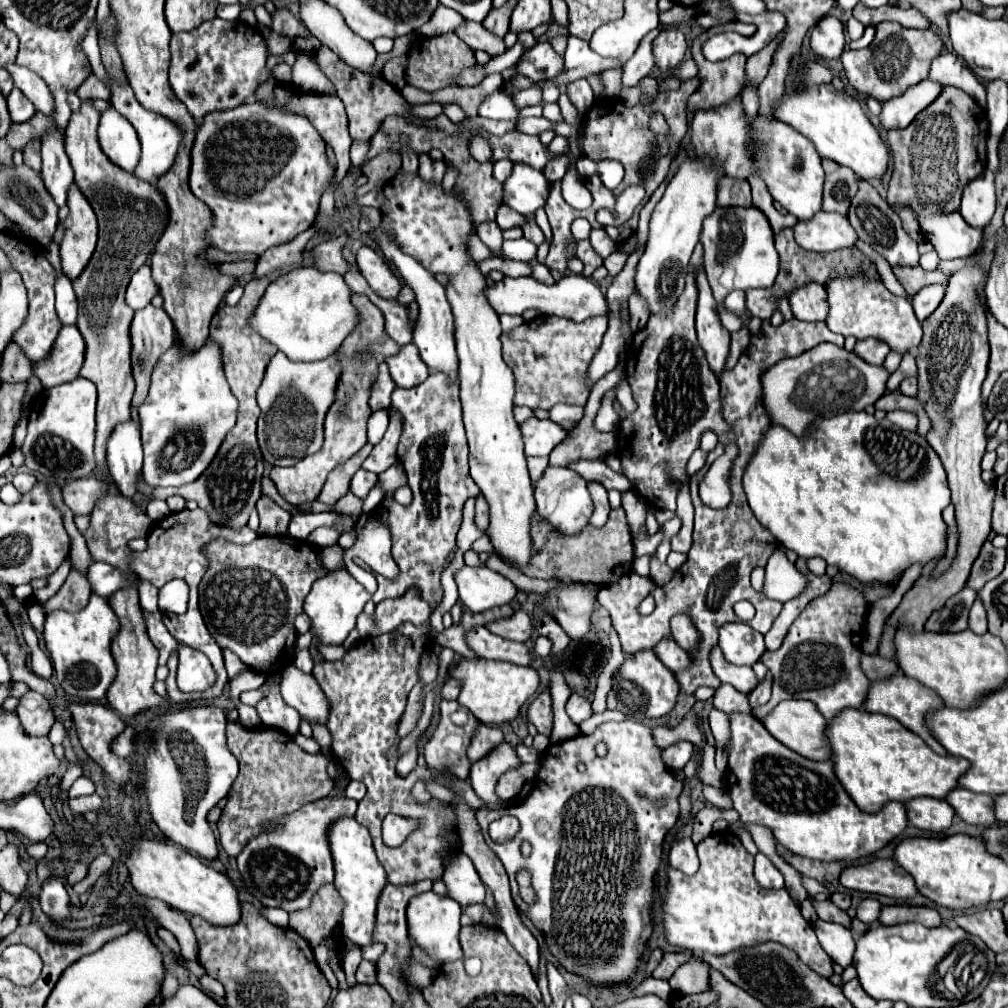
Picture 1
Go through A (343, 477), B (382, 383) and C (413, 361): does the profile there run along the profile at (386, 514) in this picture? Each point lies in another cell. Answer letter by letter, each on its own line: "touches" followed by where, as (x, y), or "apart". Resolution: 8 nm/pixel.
A: apart
B: touches (390, 397)
C: touches (414, 386)

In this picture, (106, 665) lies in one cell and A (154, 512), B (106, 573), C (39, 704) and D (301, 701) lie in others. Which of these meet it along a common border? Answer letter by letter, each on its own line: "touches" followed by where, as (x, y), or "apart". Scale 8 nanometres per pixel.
A: apart
B: touches (99, 595)
C: apart
D: apart

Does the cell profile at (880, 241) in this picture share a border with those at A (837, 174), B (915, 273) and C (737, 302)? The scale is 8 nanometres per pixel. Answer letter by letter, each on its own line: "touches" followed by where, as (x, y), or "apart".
A: touches (853, 197)
B: touches (905, 265)
C: apart

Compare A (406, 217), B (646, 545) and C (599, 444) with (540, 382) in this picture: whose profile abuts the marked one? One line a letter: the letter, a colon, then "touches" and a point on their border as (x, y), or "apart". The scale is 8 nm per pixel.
A: touches (509, 368)
B: apart
C: touches (587, 398)

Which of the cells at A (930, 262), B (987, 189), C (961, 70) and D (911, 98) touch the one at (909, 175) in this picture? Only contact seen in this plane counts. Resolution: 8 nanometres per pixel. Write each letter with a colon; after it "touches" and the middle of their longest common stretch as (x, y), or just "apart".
A: apart
B: touches (966, 184)
C: touches (967, 94)
D: touches (918, 112)

